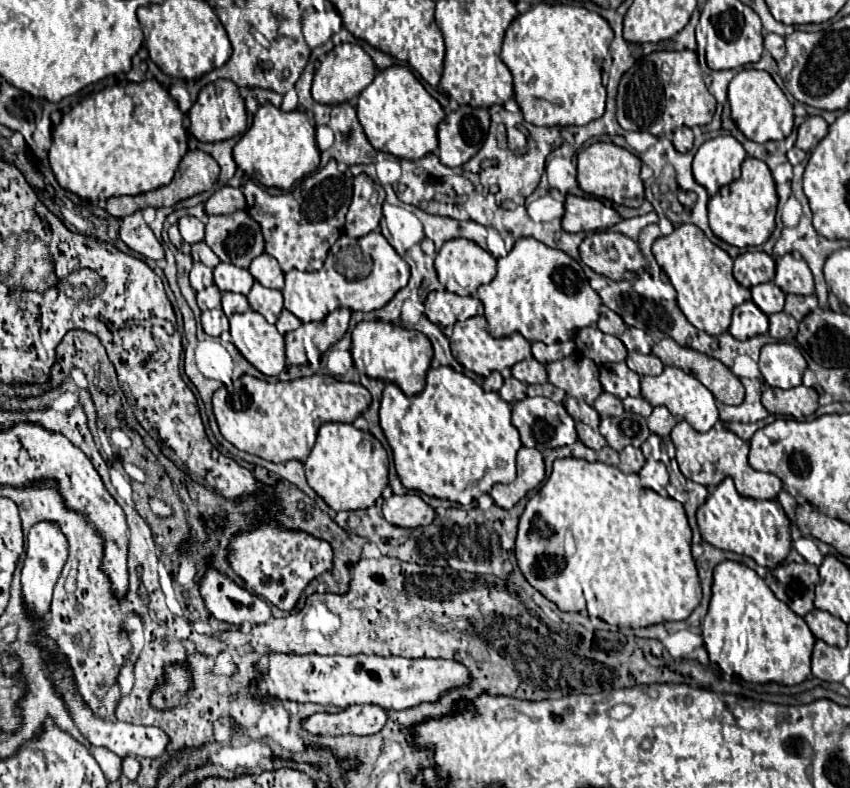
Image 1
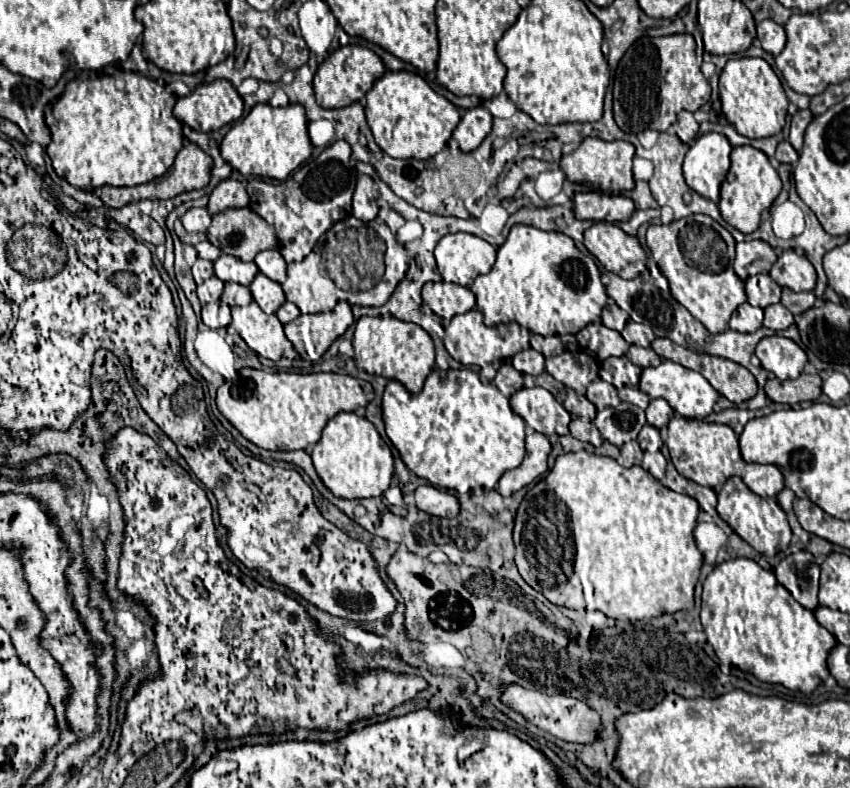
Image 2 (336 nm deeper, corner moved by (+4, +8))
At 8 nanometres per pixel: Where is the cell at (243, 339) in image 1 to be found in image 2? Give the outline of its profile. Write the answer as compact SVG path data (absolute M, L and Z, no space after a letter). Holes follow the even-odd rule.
M251 301L247 307L231 309L231 327L243 337L243 341L259 355L271 361L279 361L285 349L291 345L283 333L283 325L275 315L267 315Z

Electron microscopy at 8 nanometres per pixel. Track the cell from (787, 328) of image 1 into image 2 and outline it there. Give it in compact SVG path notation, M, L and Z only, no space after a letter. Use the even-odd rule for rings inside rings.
M781 303L769 305L769 307L765 309L763 327L773 329L773 331L783 331L783 329L787 329L789 325L793 325L793 315L791 315L791 311L785 309Z

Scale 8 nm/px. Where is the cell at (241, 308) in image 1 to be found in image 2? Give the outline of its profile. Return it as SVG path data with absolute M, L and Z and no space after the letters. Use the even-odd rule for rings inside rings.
M225 283L225 291L223 291L223 297L221 299L229 307L235 307L235 305L249 305L253 301L253 295L251 295L249 287L245 287L245 285Z

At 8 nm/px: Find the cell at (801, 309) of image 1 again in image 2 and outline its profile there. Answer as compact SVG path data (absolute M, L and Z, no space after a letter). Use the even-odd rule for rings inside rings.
M783 289L783 295L781 295L781 303L793 313L793 315L799 315L807 309L813 307L815 303L815 295L813 293L795 293L791 289Z

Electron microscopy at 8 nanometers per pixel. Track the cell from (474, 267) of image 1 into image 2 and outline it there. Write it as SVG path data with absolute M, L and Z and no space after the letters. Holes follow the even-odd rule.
M451 233L437 243L435 259L445 281L471 287L477 275L491 271L495 247L471 233Z

